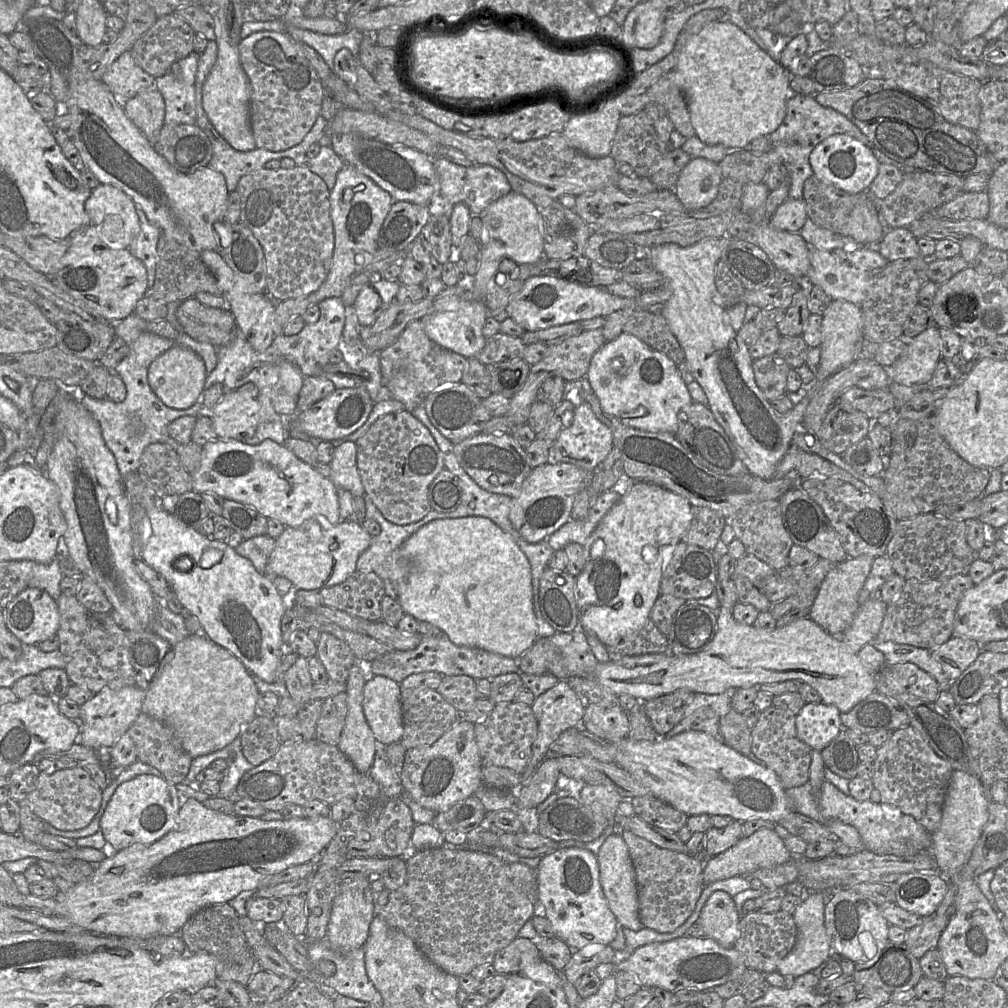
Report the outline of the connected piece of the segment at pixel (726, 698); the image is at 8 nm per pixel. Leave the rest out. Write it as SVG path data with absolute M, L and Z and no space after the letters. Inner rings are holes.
M729 688L720 694L694 693L684 718L658 739L671 738L682 732L695 730L706 732L717 741L725 743L719 730L720 720L731 709L731 700L736 691L736 688Z

